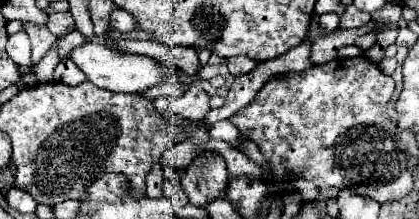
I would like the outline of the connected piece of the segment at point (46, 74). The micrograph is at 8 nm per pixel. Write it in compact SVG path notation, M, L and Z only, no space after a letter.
M57 37L57 41L53 43L53 47L47 51L47 55L39 61L39 63L33 63L31 67L29 67L29 71L37 77L37 81L53 81L53 71L55 71L55 67L57 67L57 63L61 61L59 59L59 39L61 37Z

